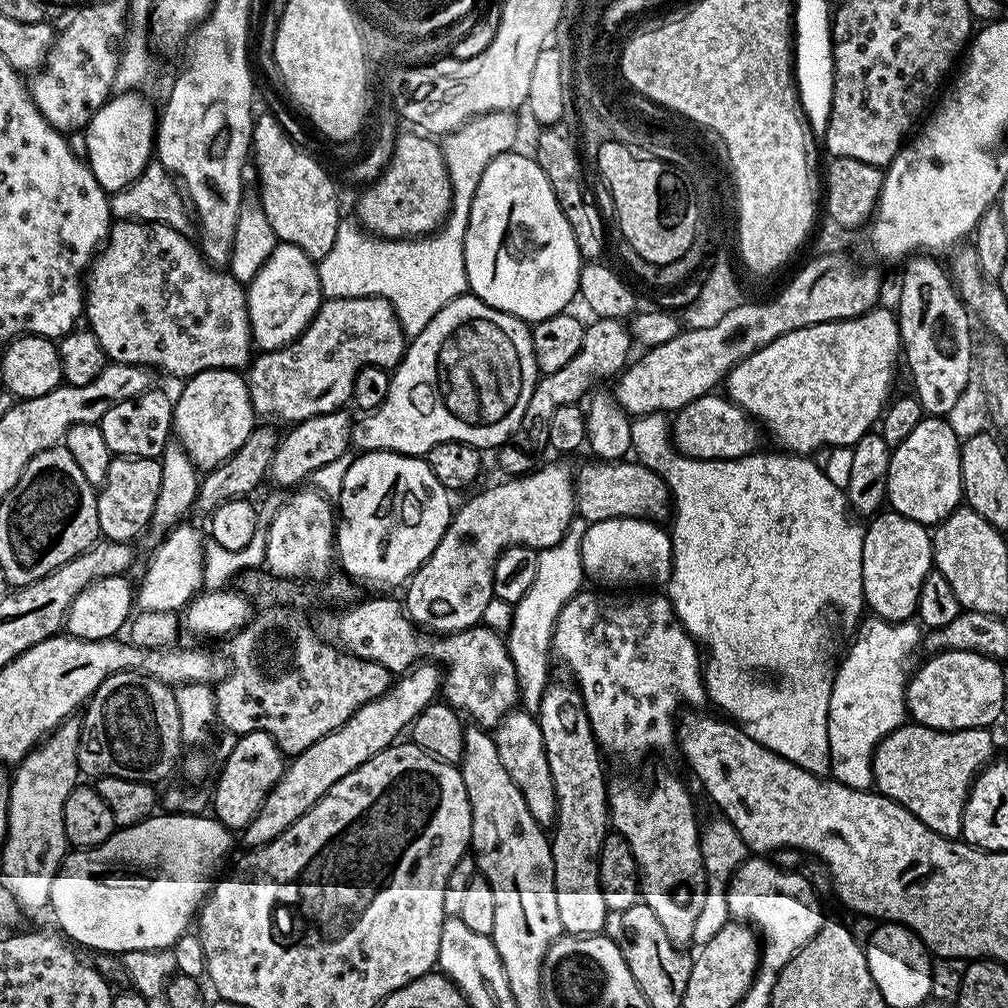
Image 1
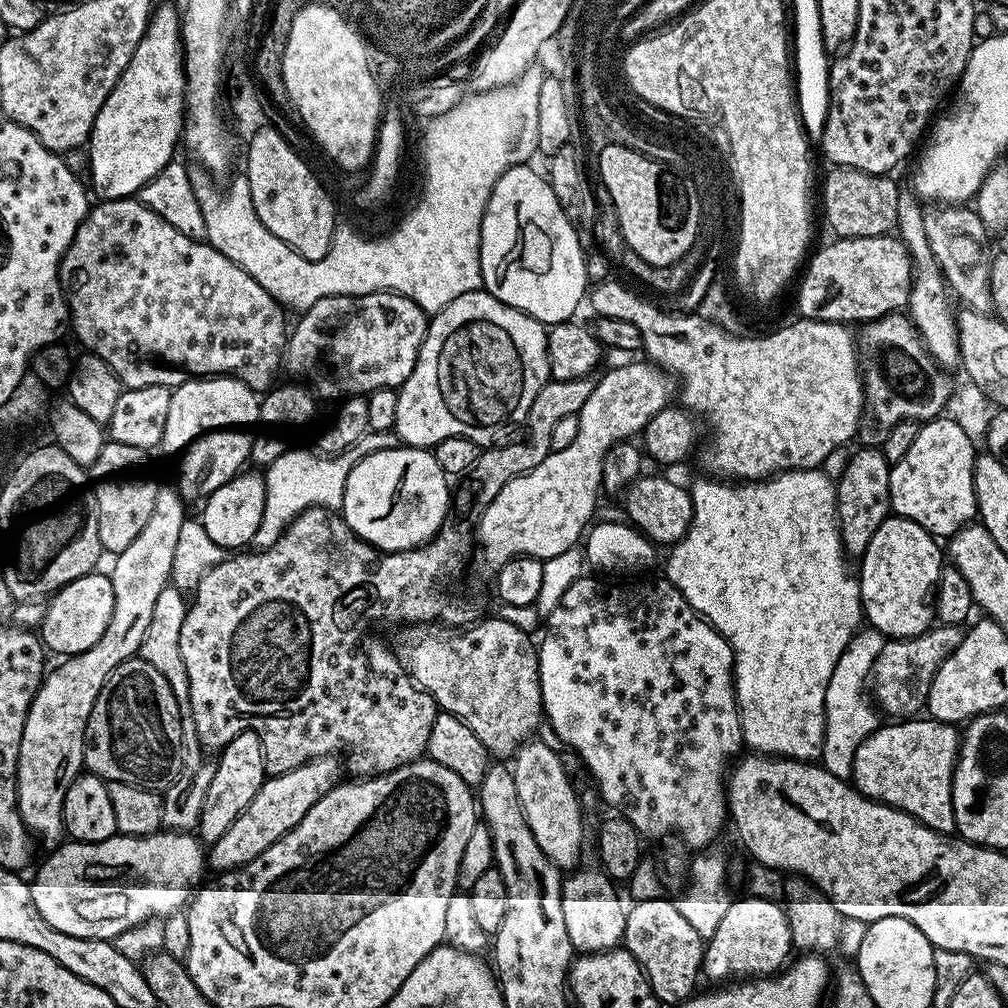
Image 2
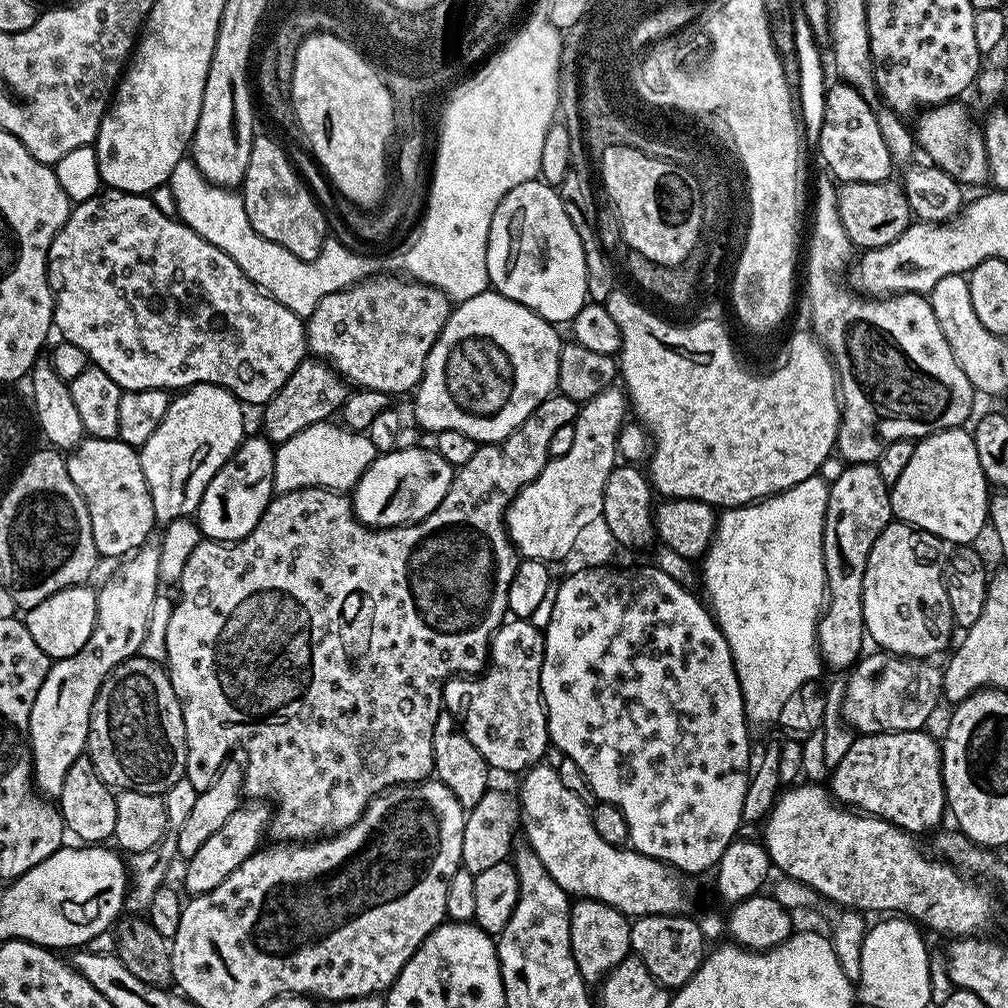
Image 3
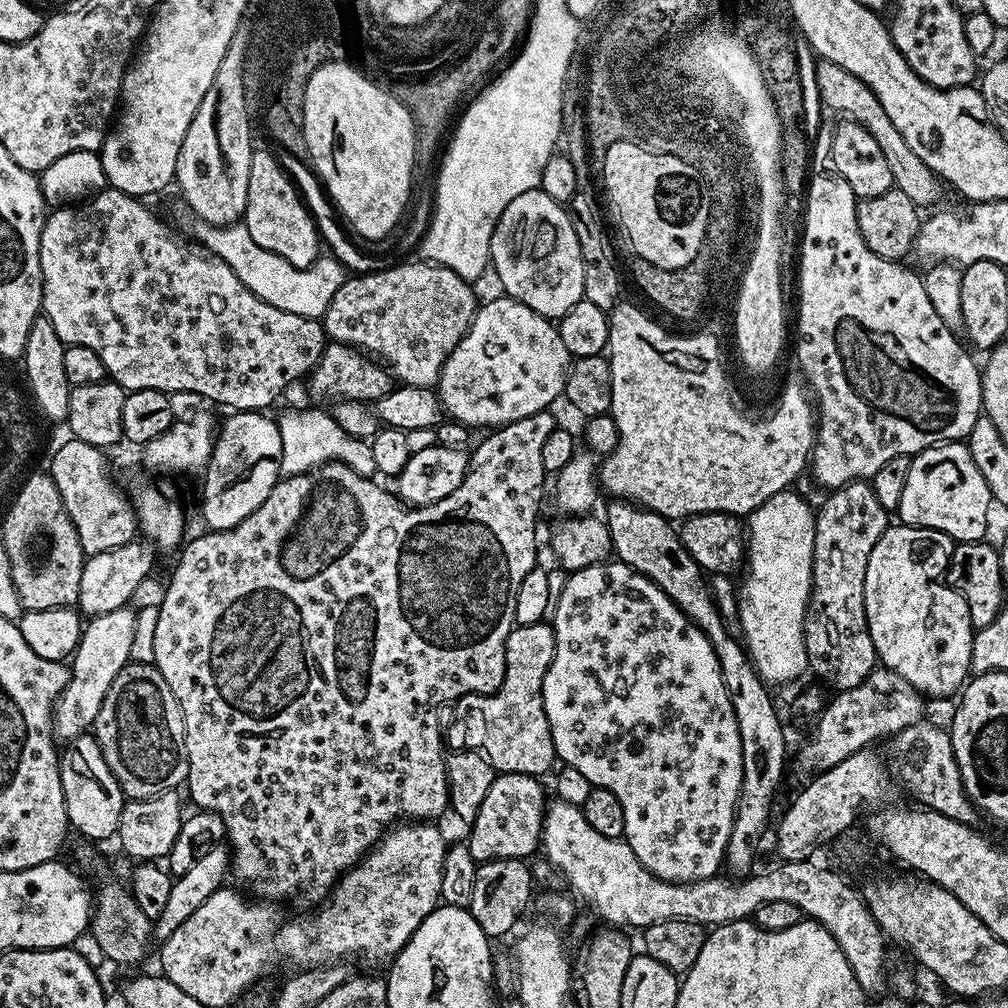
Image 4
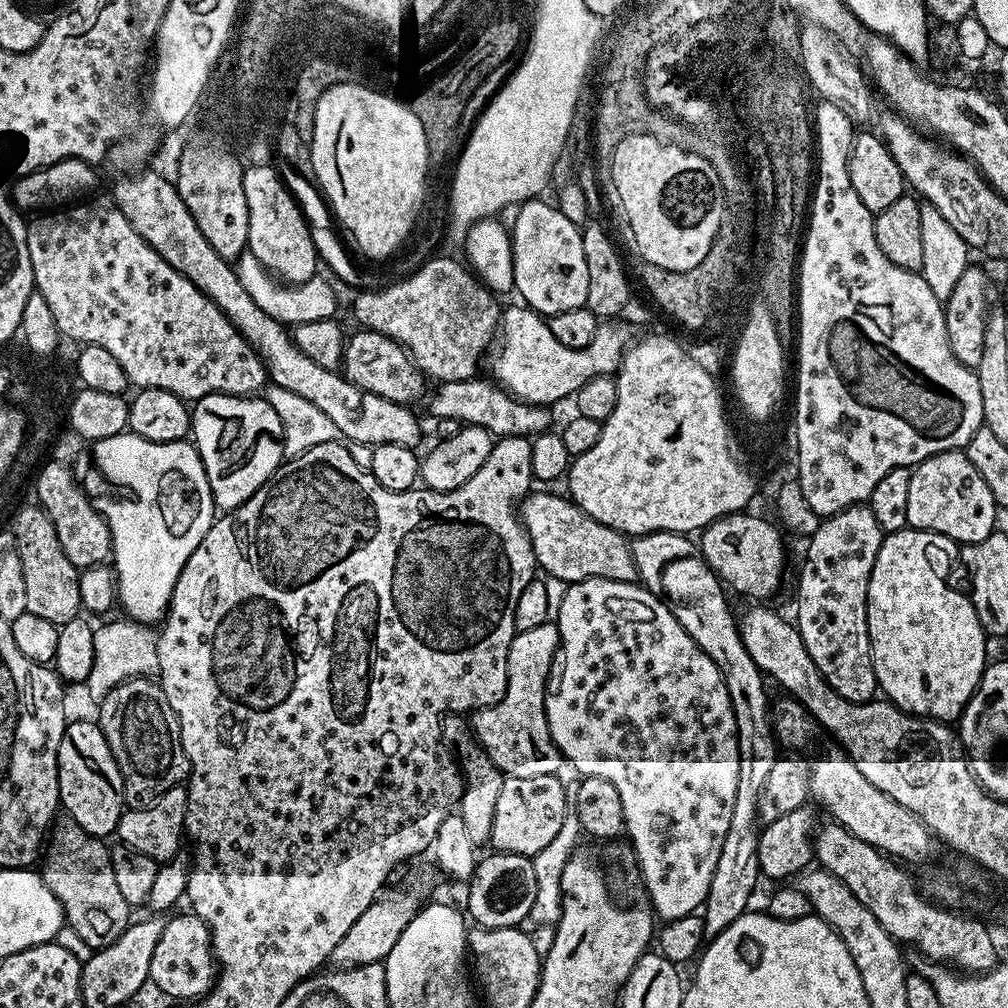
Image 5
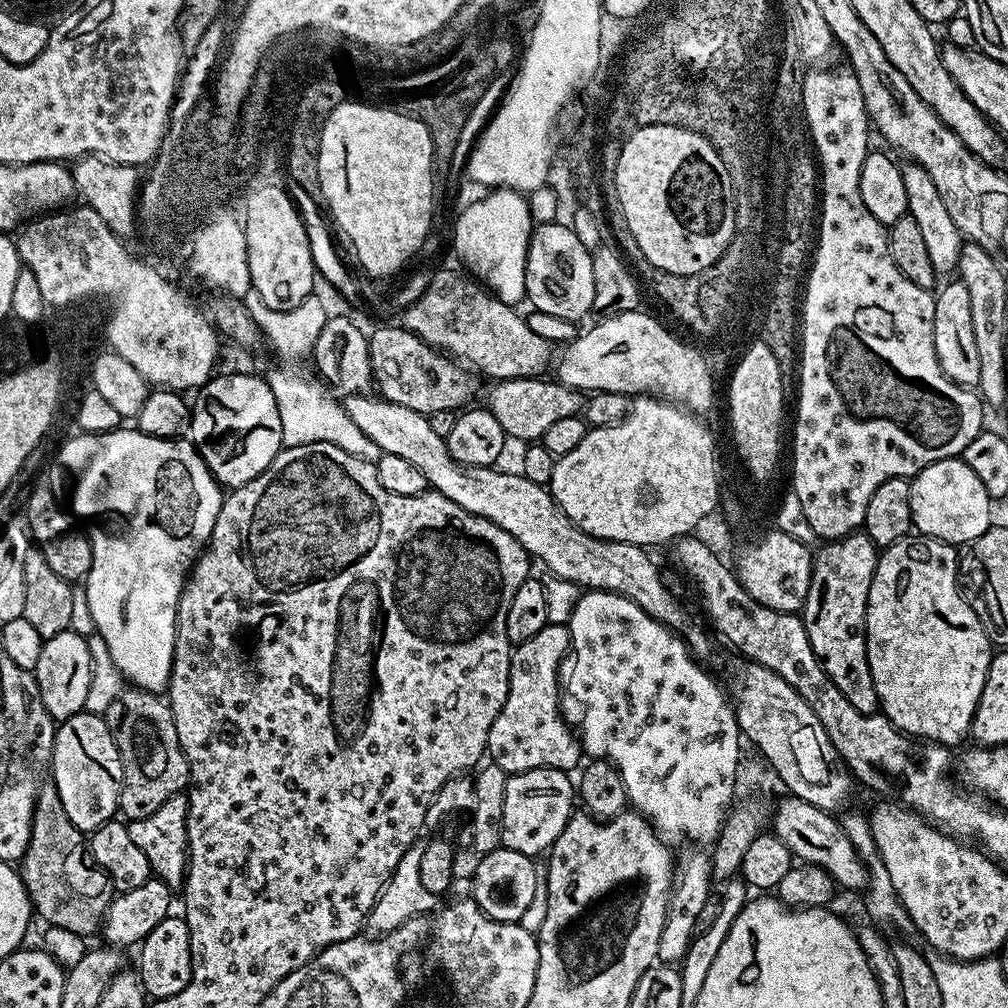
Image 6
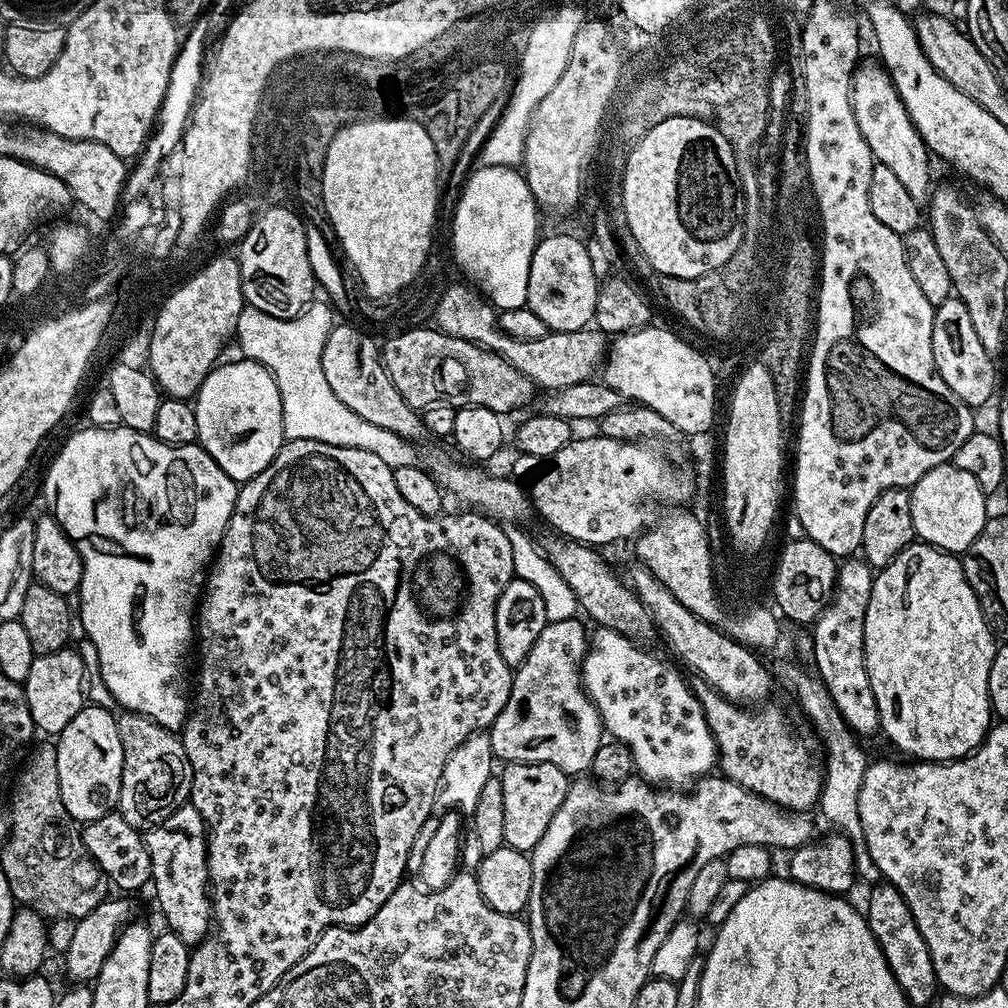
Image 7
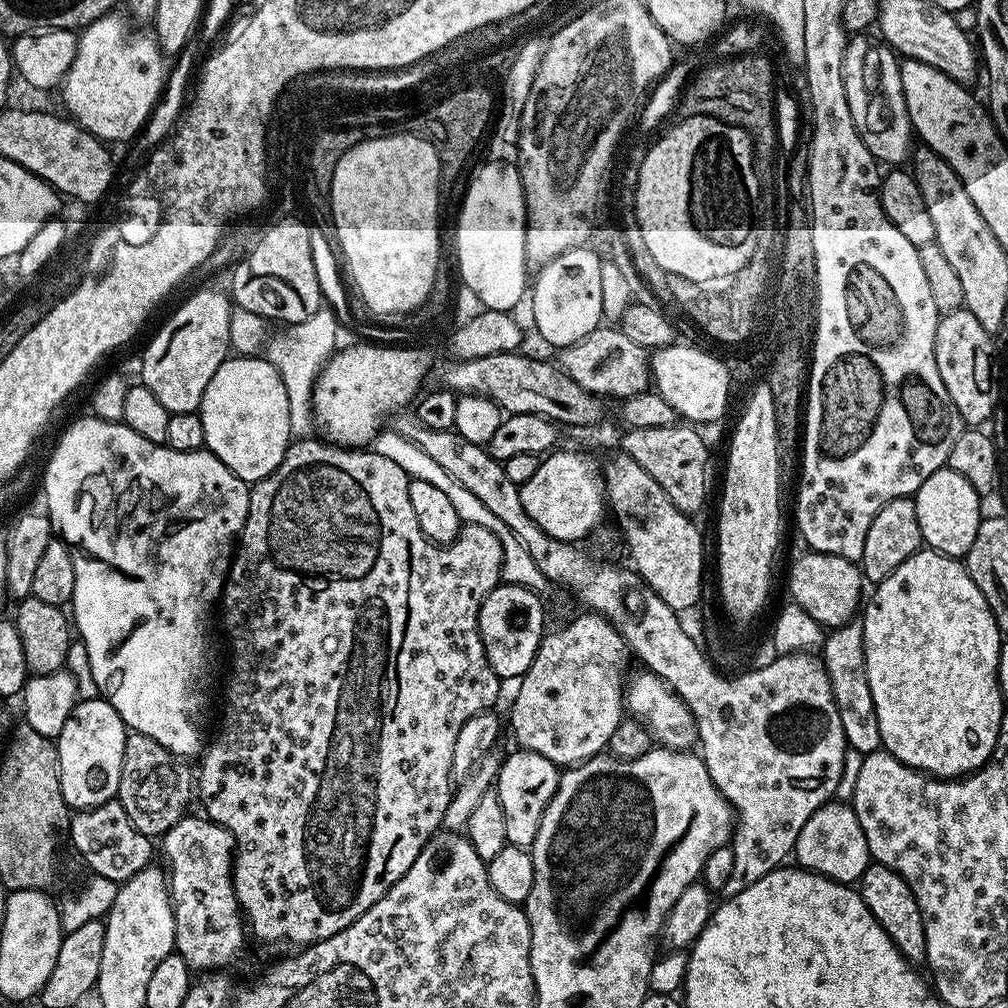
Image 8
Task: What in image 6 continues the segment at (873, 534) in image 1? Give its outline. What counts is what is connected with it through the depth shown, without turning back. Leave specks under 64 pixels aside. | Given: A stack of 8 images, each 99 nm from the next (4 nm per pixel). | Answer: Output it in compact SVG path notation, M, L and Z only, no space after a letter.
M909 534L903 540L894 542L888 548L883 549L879 553L874 578L870 582L870 598L868 599L868 613L864 630L868 633L868 661L870 662L870 674L874 678L874 690L880 699L879 711L886 719L906 736L923 738L945 746L953 746L952 744L958 743L963 736L967 737L972 730L972 719L980 701L982 686L986 682L986 674L994 655L994 648L987 634L984 633L982 622L972 607L968 605L961 585L958 583L957 549L942 540L935 540L933 536L919 534Z

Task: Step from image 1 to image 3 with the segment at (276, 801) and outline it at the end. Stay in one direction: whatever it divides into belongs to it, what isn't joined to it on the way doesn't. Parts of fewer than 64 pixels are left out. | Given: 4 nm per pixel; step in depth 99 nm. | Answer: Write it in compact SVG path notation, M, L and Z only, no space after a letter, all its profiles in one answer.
M246 802L236 808L228 821L211 838L206 838L206 843L198 849L198 854L187 857L183 891L188 891L187 895L194 897L214 890L214 886L222 886L222 882L226 882L226 878L230 878L230 874L234 874L234 870L238 870L238 866L246 862L246 858L256 855L262 844L260 839L266 836L269 828L270 808L267 803Z

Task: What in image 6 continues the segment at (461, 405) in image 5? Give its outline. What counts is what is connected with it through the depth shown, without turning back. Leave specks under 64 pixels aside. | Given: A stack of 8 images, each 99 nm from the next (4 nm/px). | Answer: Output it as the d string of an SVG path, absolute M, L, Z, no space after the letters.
M523 376L517 380L497 380L488 392L486 407L494 418L498 418L498 426L502 426L505 437L523 442L543 441L546 430L554 426L554 422L562 422L562 418L580 416L586 403L585 397L575 388L560 383L555 378L533 378Z

